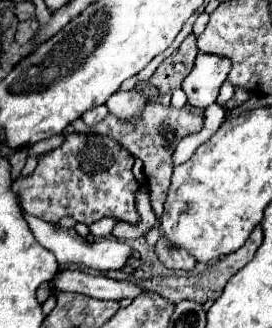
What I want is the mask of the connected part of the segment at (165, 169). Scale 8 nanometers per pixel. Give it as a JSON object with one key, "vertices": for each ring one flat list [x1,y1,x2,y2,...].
{"vertices":[[149,101,147,107,143,109,143,115,137,123,123,123,119,119,115,119,113,115,109,115,105,121,101,121,101,125,85,125,81,119,73,121,73,131,75,133,97,133,97,135,107,135,111,139,115,139,117,143,121,143,131,155,139,157,143,161,143,173,147,177,147,185,151,191,151,205,153,211,157,213,157,217,163,213,163,203,171,185,171,173,173,173,173,161,171,161,171,153,175,149,175,145,189,133,195,133,203,127,203,119,199,115,189,113,187,109,167,109,157,101]]}

